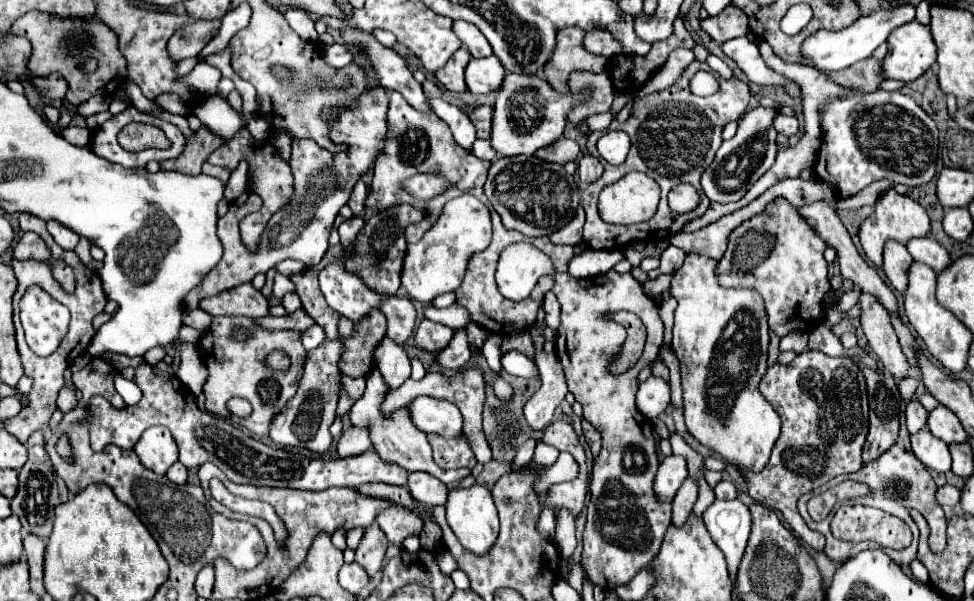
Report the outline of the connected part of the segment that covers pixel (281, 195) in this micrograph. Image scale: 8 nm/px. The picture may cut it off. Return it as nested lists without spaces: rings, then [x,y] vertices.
[[[243,129],[241,135],[233,137],[227,147],[219,147],[215,149],[211,155],[209,155],[209,163],[211,165],[223,165],[227,169],[235,169],[237,163],[241,159],[247,159],[249,161],[249,179],[251,179],[251,189],[255,193],[259,193],[263,197],[263,207],[261,211],[253,213],[251,217],[245,217],[241,221],[241,237],[245,241],[245,245],[249,247],[249,251],[255,251],[257,249],[257,239],[261,237],[261,231],[265,229],[265,223],[271,219],[273,213],[277,213],[279,209],[283,209],[285,205],[289,205],[293,201],[293,175],[291,175],[291,169],[289,165],[279,157],[277,149],[271,145],[271,143],[265,143],[265,141],[255,141],[251,139],[249,131]]]

